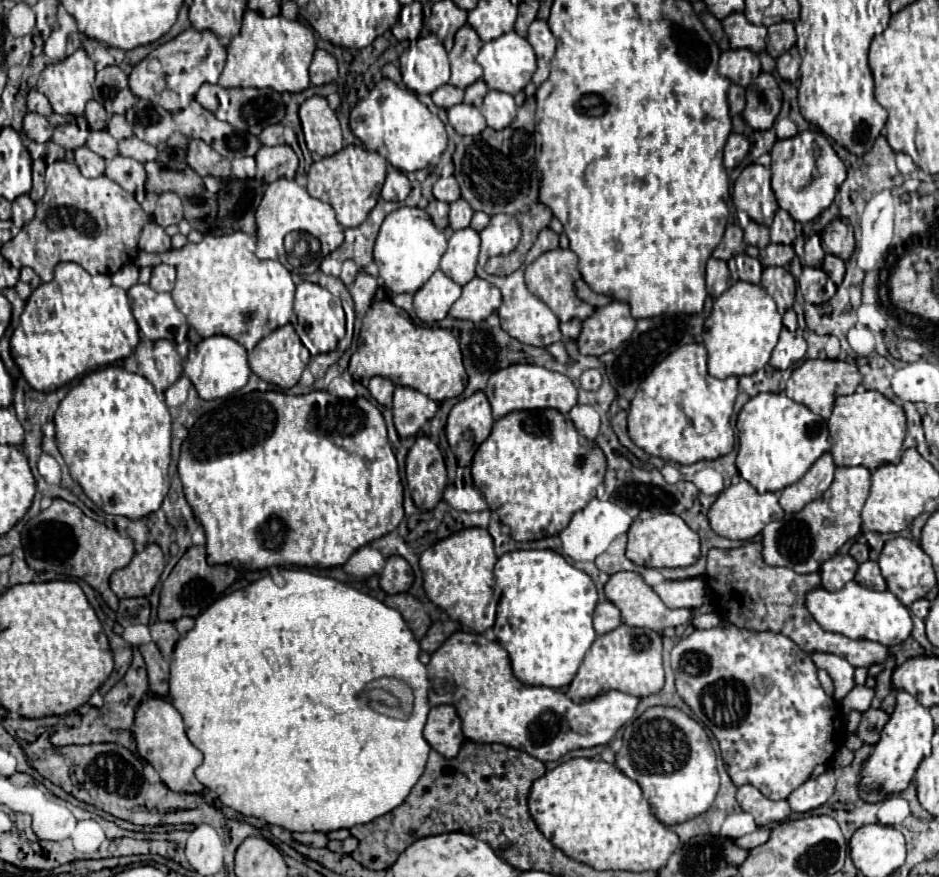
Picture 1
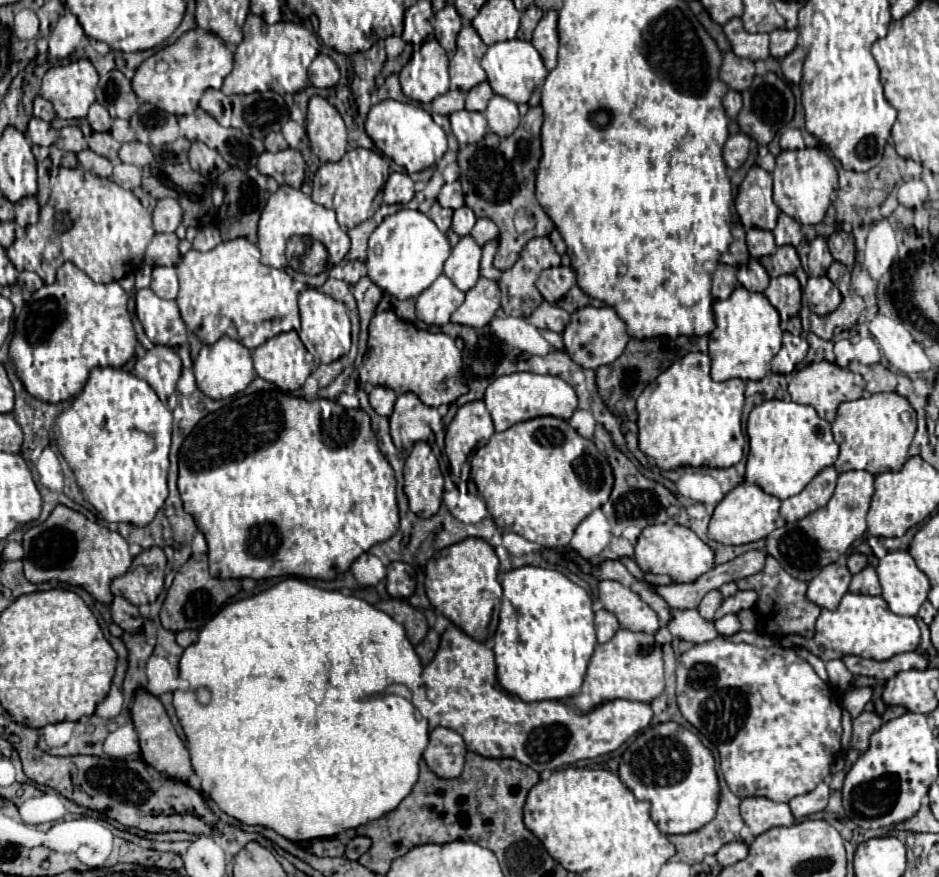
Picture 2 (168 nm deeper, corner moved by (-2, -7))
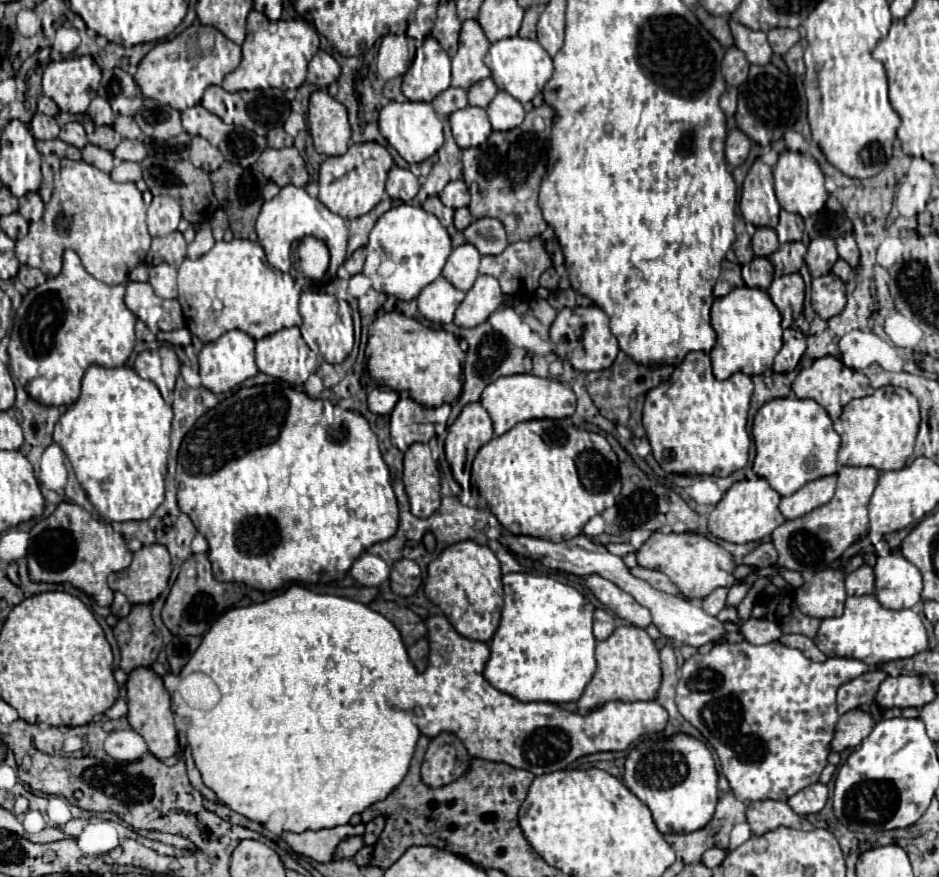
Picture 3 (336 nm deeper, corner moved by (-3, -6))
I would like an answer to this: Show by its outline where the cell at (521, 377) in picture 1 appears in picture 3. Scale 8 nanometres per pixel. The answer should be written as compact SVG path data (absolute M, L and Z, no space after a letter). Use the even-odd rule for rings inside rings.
M510 375L510 377L498 377L494 383L490 383L482 391L480 403L490 413L494 423L494 433L502 435L508 429L512 429L520 421L531 419L564 419L570 417L576 409L576 397L574 391L560 383L558 379L542 379L536 375Z

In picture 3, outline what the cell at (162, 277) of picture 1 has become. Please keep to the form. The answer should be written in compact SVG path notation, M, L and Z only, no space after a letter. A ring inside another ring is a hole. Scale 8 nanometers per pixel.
M160 263L160 265L150 269L148 283L154 287L154 293L164 297L164 299L174 299L178 293L176 291L176 269L166 265L166 263Z

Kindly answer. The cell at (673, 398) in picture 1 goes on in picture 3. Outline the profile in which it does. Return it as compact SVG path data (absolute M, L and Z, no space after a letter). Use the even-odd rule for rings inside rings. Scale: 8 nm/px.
M692 351L688 353L682 363L678 363L672 371L672 375L662 381L662 385L650 389L646 393L644 411L642 411L642 423L646 429L646 437L652 447L652 455L658 461L658 465L666 473L680 473L680 475L718 475L726 477L738 469L742 469L748 463L748 447L750 447L750 435L746 431L746 419L748 419L748 407L752 397L752 379L744 373L734 373L726 381L718 381L712 375L710 357L704 351Z

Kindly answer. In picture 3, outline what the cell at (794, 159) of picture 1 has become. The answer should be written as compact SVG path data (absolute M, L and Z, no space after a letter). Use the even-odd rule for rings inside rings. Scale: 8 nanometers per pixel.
M784 151L778 163L774 165L774 191L776 191L778 203L782 205L782 209L790 213L798 213L804 219L822 211L828 199L828 191L824 189L822 169L818 167L814 159L806 157L804 153L796 153L796 151Z

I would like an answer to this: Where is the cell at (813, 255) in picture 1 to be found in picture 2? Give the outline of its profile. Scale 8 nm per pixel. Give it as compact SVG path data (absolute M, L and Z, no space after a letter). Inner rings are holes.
M817 236L815 240L811 240L809 246L811 246L811 250L809 250L809 276L825 276L827 268L833 262L827 240L823 236Z

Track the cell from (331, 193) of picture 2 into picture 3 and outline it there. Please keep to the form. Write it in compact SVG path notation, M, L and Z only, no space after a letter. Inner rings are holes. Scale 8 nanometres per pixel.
M358 143L352 145L340 157L328 157L320 165L318 199L336 215L344 219L358 219L374 209L380 201L386 198L385 185L388 171L393 167L394 161L386 147L378 143Z

